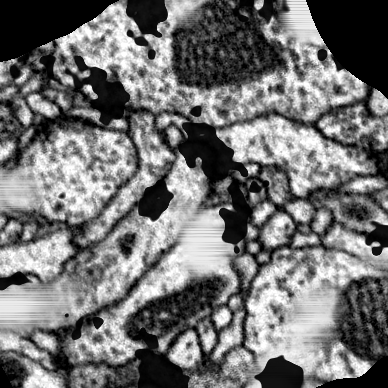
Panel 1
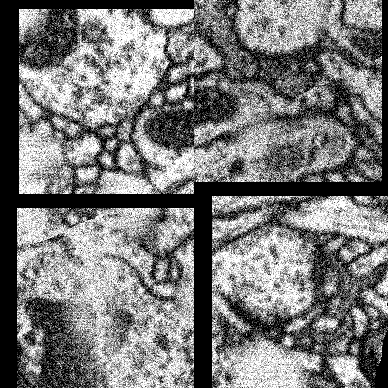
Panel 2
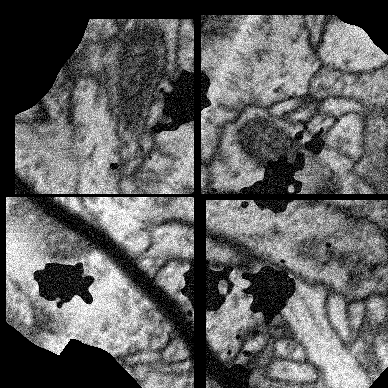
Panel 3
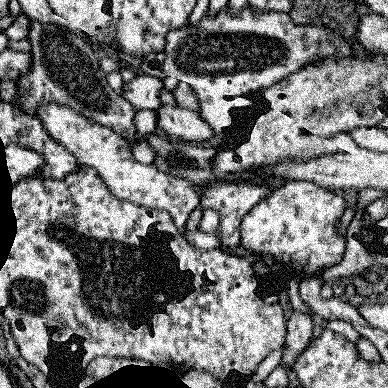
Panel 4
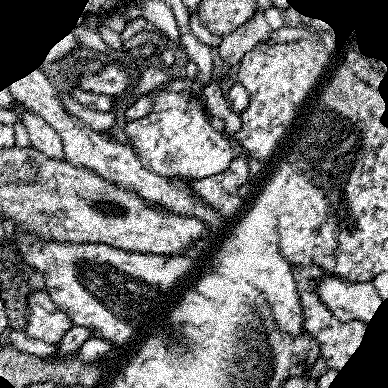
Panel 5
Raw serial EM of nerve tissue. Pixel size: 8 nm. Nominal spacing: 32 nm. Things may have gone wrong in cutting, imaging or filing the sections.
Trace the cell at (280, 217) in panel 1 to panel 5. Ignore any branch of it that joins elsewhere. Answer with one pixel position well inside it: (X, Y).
(195, 308)

